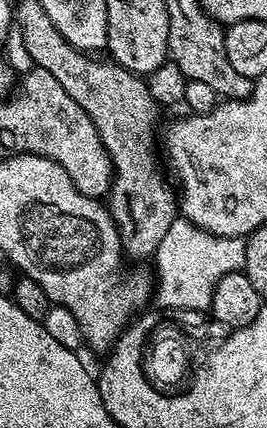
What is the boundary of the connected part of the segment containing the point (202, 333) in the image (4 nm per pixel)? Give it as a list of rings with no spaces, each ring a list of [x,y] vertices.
[[[153,308],[143,323],[138,349],[138,371],[159,398],[185,398],[193,393],[207,353],[217,345],[216,326],[201,310]]]

